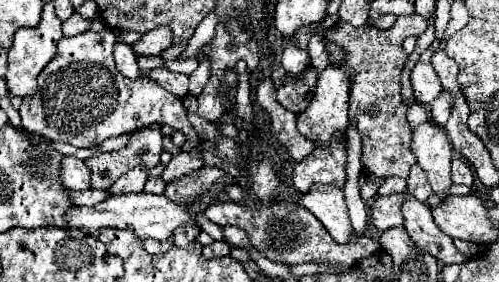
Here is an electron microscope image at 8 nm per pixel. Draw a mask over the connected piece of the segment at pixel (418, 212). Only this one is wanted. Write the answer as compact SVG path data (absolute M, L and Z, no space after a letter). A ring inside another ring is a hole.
M407 192L401 212L405 218L403 226L419 248L429 250L429 254L433 254L443 264L463 264L469 260L453 246L449 236L441 234L441 230L435 226L435 220L431 218L431 208L425 202L413 198Z

